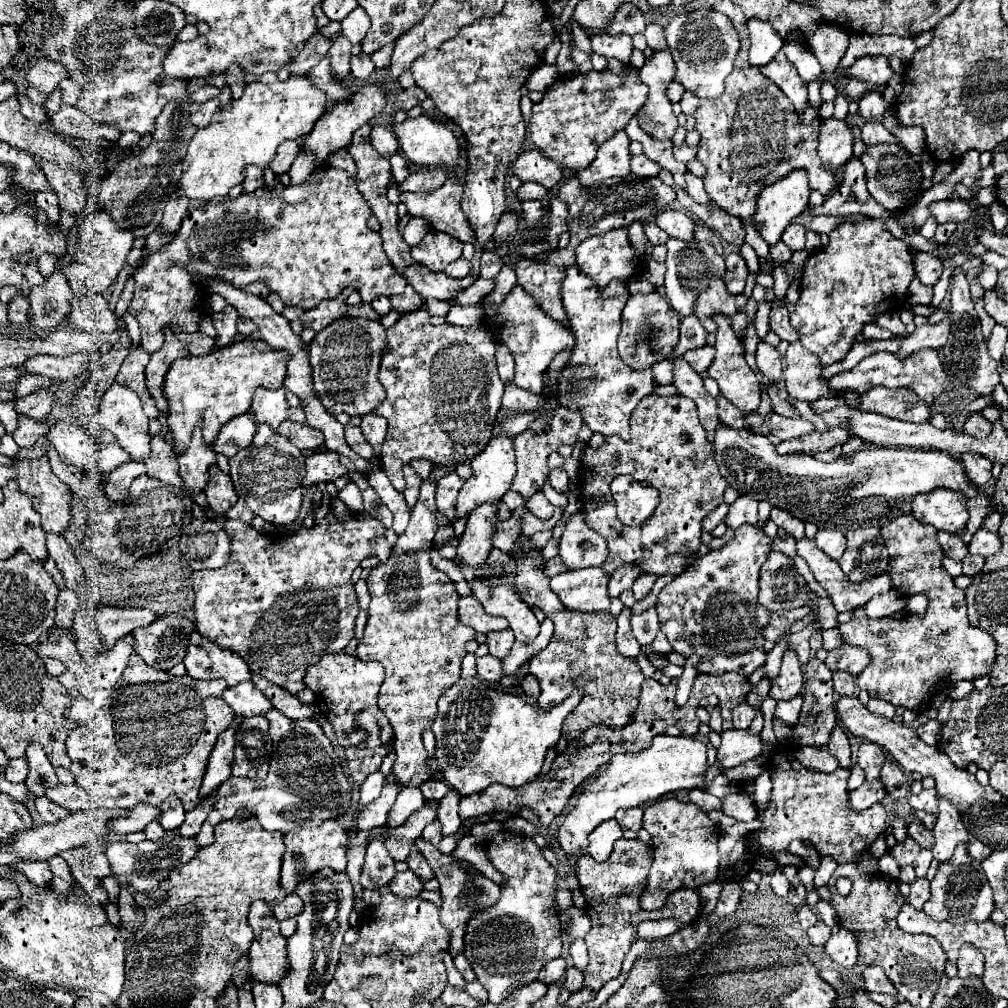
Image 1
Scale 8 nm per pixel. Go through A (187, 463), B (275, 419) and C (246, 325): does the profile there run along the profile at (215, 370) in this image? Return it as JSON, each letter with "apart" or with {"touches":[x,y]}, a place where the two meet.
{"A":{"touches":[191,435]},"B":{"touches":[262,387]},"C":{"touches":[247,336]}}

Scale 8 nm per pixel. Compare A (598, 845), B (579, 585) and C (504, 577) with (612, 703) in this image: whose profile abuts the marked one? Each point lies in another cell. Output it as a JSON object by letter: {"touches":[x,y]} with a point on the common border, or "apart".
{"A":"apart","B":{"touches":[575,609]},"C":{"touches":[521,599]}}

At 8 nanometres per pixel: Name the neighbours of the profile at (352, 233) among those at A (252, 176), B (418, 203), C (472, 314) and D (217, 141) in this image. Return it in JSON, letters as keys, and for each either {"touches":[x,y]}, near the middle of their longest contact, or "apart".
{"A":{"touches":[254,190]},"B":"apart","C":"apart","D":{"touches":[212,200]}}

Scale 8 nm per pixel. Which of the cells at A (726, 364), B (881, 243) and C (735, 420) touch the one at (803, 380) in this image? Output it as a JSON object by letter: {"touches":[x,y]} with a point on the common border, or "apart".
{"A":"apart","B":{"touches":[811,353]},"C":"apart"}

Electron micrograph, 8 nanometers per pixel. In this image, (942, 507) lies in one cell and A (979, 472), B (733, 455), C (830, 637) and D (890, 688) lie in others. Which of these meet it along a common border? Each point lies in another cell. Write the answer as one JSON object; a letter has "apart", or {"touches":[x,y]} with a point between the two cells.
{"A":"apart","B":{"touches":[953,492]},"C":"apart","D":{"touches":[924,524]}}

